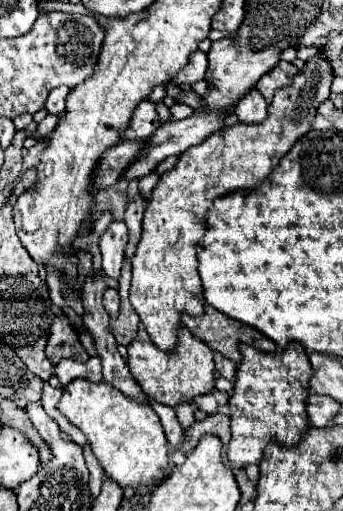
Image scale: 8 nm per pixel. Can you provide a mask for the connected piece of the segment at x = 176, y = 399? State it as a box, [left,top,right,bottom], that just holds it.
[127,324,215,408]

